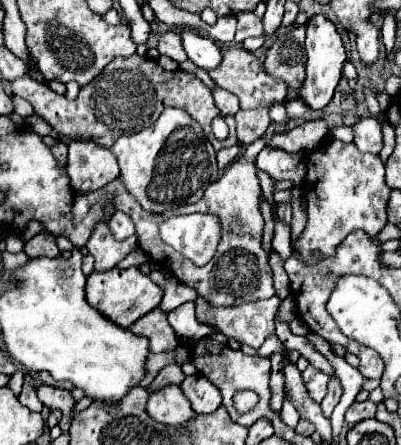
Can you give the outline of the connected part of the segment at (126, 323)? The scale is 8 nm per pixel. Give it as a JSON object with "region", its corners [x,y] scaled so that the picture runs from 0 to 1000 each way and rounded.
{"region":[[[344,600],[324,604],[274,604],[274,609],[229,609],[214,631],[214,676],[244,694],[264,717],[289,726],[304,739],[319,739],[329,726],[339,726],[349,712],[389,694],[404,676],[404,649],[369,622],[359,618]]]}

